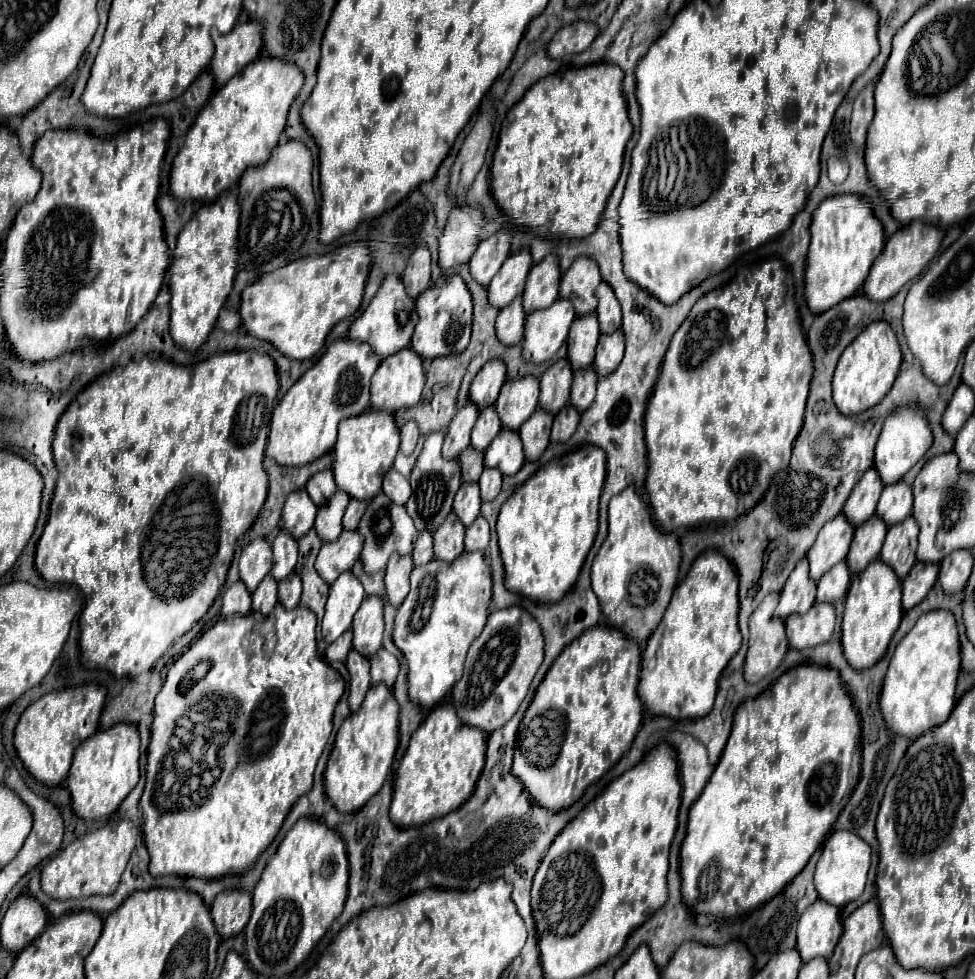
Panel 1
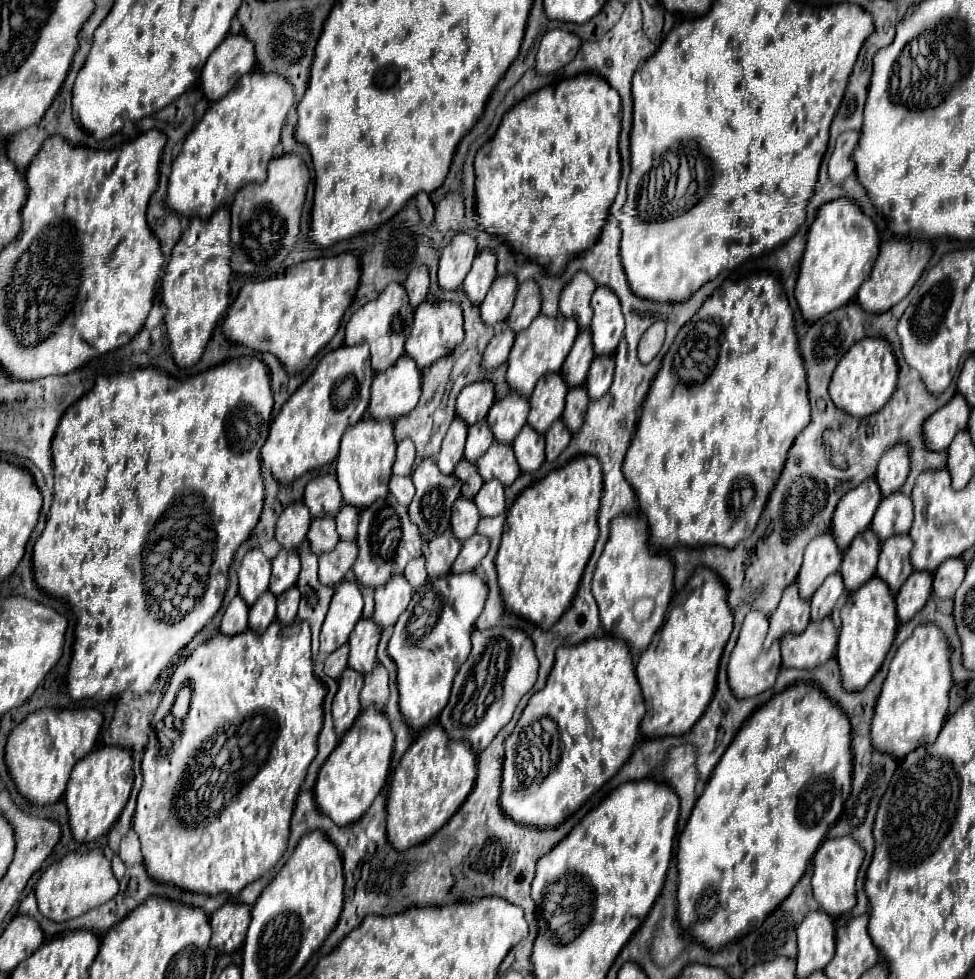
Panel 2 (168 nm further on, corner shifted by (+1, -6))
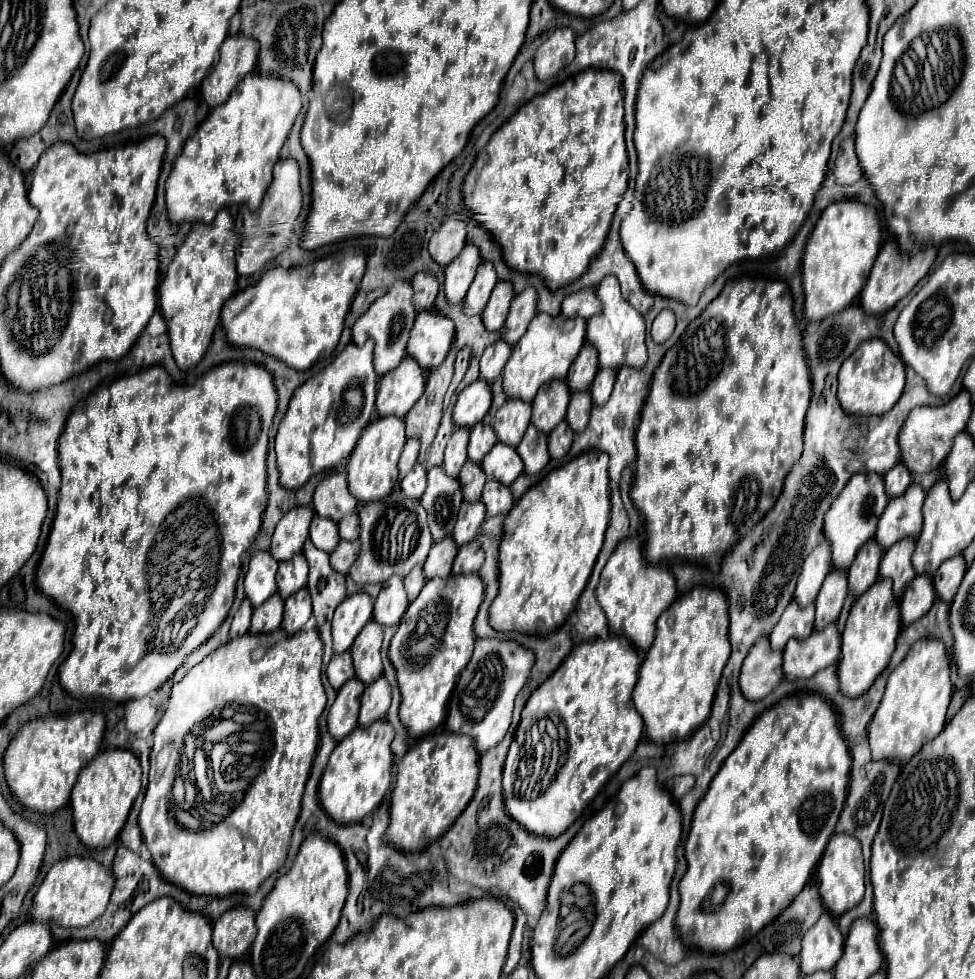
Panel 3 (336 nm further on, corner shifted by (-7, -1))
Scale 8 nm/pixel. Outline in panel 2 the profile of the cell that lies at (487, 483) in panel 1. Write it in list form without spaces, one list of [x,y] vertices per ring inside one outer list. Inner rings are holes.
[[[489,480],[481,486],[481,490],[477,492],[477,496],[473,498],[473,502],[479,508],[481,516],[499,516],[505,512],[505,494],[503,494],[503,486],[497,480]]]

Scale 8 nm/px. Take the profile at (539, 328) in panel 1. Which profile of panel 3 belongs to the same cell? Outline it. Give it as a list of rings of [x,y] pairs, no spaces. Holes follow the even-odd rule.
[[[537,313],[525,335],[519,343],[513,345],[511,359],[503,371],[503,389],[509,397],[517,397],[523,401],[533,401],[537,389],[551,381],[551,379],[565,379],[573,359],[581,351],[585,343],[585,321],[581,317],[565,319],[565,317],[551,317],[547,313]]]

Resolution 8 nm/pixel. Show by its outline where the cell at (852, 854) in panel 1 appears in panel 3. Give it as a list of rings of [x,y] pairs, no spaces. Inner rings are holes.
[[[835,833],[825,847],[823,859],[817,869],[817,877],[819,877],[819,893],[831,915],[839,917],[845,911],[853,909],[863,899],[865,893],[865,883],[863,883],[865,867],[863,867],[863,853],[859,841],[855,841],[855,837],[849,837],[847,833]]]

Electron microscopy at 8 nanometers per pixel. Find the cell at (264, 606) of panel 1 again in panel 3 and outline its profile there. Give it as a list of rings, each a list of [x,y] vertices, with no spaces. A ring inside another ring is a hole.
[[[279,593],[269,597],[261,607],[255,609],[249,631],[251,633],[271,633],[279,629],[283,621],[283,605],[285,601],[279,597]]]

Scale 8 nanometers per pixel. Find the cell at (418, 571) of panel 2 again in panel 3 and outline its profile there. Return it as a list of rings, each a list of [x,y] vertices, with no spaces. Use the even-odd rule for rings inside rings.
[[[415,565],[415,569],[411,569],[411,573],[405,577],[405,589],[407,589],[409,601],[413,601],[419,595],[425,583],[427,583],[427,577],[423,573],[423,565]]]

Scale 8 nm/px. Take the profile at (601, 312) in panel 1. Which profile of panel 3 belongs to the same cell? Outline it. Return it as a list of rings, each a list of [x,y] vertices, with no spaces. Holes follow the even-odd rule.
[[[605,277],[597,287],[597,297],[603,303],[603,313],[595,315],[587,321],[587,341],[595,345],[599,351],[599,365],[619,369],[623,365],[641,367],[647,361],[647,347],[645,347],[645,321],[641,313],[637,313],[621,295],[617,277]]]

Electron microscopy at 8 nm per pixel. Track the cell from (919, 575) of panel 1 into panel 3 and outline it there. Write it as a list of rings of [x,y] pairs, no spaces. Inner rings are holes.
[[[917,575],[915,581],[907,587],[901,601],[901,623],[907,627],[909,623],[921,619],[935,601],[935,587],[929,575]]]

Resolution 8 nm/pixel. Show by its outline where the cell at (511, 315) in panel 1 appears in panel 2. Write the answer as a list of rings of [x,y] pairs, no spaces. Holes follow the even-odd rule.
[[[507,322],[497,324],[495,336],[491,338],[491,342],[487,344],[485,352],[483,352],[483,360],[481,360],[481,368],[483,370],[495,370],[501,364],[507,362],[511,346],[515,342],[515,334],[513,330],[507,326]]]

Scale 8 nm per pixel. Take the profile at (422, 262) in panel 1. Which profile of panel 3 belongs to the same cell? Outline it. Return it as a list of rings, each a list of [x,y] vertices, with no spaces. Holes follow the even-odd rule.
[[[417,273],[413,279],[411,279],[411,285],[413,285],[413,303],[415,303],[415,309],[417,311],[427,311],[433,307],[435,303],[435,297],[437,297],[437,279],[433,273]]]

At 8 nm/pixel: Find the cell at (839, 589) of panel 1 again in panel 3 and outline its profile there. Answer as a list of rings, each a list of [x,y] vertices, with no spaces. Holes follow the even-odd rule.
[[[831,569],[815,601],[817,607],[815,629],[823,629],[825,625],[837,621],[845,597],[847,597],[847,573],[841,569]]]

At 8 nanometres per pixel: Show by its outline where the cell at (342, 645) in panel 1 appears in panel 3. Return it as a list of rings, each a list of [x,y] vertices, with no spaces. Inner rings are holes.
[[[349,651],[333,655],[333,659],[331,659],[329,667],[327,667],[327,677],[329,677],[329,683],[335,689],[341,689],[351,677],[355,677],[353,661],[351,661],[351,653]]]

